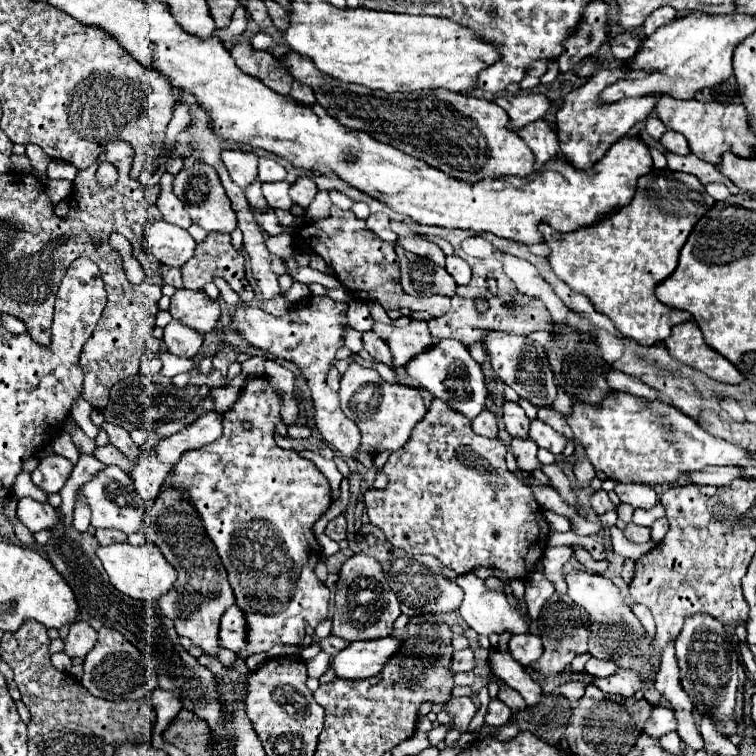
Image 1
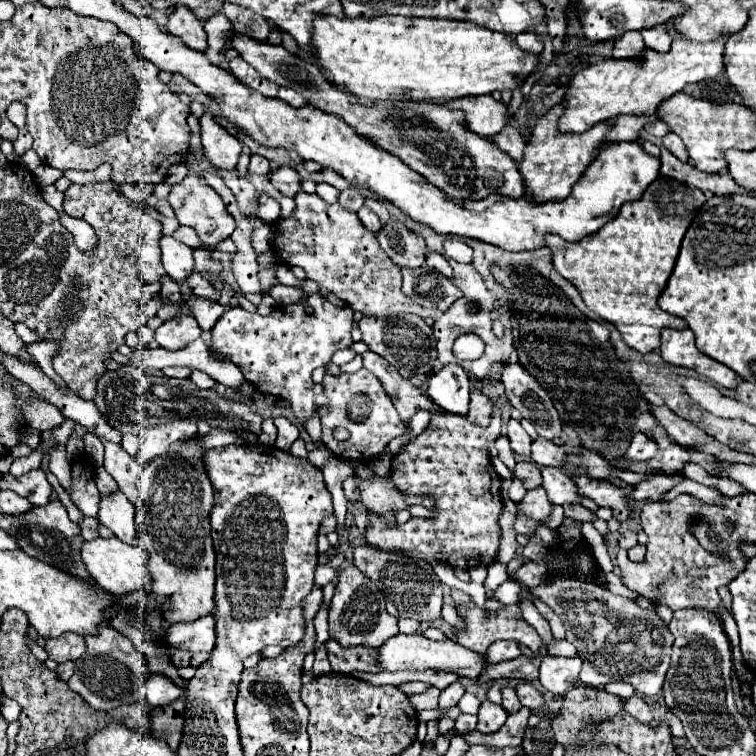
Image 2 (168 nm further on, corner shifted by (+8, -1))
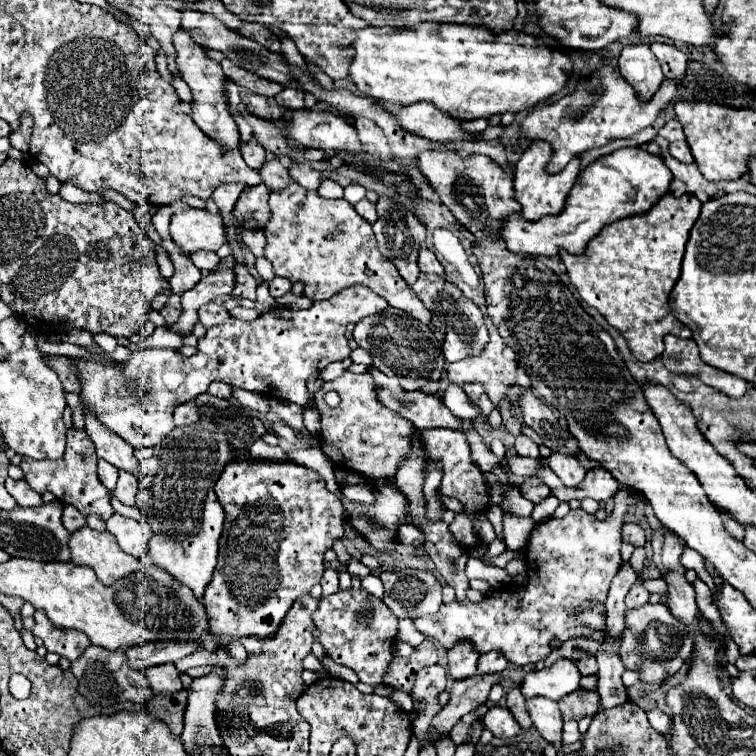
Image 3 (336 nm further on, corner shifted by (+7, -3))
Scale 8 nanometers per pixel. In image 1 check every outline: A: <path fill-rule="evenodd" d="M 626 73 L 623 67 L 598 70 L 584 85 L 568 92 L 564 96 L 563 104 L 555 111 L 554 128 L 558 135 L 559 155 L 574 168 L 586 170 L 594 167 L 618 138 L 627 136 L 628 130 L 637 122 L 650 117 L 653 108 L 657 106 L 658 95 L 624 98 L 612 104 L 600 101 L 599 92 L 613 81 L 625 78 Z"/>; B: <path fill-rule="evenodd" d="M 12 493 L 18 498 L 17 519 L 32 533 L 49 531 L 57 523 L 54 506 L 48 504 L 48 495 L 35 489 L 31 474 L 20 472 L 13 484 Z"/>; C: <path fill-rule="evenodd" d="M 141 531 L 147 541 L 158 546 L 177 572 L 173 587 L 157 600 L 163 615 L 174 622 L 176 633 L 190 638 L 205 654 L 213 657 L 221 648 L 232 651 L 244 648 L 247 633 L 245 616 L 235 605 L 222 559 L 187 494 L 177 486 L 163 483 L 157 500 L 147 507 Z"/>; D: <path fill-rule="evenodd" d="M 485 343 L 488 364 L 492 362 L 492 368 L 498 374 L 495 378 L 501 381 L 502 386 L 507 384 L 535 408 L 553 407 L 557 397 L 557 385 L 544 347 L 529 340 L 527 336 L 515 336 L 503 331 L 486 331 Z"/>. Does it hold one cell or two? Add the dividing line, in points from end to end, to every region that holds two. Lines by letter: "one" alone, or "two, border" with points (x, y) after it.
A: one
B: two, border (18, 499), (28, 496), (46, 502)
C: two, border (234, 605), (231, 605), (219, 619), (217, 642), (221, 647)
D: one

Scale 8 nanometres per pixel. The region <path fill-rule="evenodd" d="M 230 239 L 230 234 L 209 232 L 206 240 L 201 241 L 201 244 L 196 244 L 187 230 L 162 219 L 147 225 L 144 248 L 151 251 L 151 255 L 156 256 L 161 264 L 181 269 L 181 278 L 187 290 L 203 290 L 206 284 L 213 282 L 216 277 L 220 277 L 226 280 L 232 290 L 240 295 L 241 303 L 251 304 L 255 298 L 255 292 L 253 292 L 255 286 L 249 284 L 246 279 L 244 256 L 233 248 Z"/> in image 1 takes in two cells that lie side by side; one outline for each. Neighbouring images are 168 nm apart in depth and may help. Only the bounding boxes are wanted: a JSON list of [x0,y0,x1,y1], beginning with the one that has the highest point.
[[144,219,196,269],[181,232,254,304]]

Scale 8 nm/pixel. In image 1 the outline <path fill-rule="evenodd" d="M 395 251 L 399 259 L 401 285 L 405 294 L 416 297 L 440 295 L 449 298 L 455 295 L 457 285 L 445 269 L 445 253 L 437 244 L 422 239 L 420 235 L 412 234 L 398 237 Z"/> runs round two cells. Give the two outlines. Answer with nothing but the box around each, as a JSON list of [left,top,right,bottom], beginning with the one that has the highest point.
[[396,234,445,267],[395,244,457,298]]

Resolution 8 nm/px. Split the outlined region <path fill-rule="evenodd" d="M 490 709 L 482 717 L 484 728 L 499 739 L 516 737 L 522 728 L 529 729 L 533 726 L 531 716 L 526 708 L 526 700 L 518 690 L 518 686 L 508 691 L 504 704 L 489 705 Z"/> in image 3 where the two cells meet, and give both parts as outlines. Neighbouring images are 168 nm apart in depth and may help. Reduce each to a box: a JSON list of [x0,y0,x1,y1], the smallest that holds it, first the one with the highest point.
[[504,686,533,730],[481,703,522,739]]

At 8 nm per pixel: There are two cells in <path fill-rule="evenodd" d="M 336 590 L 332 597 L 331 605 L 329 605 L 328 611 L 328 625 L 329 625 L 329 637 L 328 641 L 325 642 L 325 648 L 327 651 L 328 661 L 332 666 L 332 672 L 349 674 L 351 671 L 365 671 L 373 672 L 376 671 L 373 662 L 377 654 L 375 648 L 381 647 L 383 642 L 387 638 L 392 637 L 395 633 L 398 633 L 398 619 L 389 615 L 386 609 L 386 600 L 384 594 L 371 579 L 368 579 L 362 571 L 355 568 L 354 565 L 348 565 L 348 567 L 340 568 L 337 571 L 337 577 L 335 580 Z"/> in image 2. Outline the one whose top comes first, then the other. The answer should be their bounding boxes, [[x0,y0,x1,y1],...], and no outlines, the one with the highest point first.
[[328,565,398,647],[325,639,377,674]]

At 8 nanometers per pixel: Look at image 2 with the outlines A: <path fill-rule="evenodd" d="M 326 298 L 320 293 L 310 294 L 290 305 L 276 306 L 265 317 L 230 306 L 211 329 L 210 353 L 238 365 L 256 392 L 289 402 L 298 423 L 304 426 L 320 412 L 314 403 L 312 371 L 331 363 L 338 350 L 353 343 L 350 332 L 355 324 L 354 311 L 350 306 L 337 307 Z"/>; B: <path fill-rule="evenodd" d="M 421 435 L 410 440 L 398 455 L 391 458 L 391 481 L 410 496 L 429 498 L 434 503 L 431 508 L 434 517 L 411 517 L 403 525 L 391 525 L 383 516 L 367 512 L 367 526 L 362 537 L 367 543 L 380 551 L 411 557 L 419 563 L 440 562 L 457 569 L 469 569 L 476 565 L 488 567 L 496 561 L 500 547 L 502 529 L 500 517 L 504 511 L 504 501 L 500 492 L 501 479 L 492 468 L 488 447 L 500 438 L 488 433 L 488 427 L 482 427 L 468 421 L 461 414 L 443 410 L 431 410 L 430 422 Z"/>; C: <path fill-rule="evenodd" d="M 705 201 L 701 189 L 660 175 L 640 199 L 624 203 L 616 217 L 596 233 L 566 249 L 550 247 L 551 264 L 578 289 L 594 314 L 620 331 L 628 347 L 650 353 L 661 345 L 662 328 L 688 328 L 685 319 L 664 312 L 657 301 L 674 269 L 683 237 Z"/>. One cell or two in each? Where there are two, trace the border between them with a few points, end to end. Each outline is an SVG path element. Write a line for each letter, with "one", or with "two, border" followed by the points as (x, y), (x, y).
A: one
B: one
C: one

